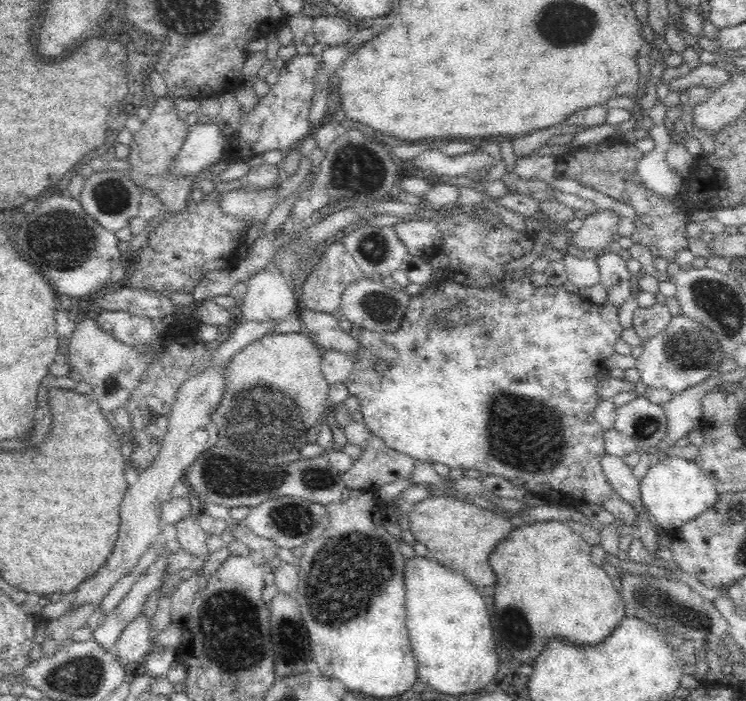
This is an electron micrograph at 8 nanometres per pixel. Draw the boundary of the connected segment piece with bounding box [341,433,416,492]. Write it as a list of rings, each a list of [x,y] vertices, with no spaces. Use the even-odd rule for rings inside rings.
[[[371,433],[359,458],[341,477],[345,486],[352,490],[374,492],[384,484],[409,478],[415,462],[412,457],[395,451],[386,445],[384,439]]]

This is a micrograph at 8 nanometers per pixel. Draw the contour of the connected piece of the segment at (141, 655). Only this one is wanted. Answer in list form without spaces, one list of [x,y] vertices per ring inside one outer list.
[[[144,613],[137,614],[118,637],[114,652],[124,668],[139,667],[146,655],[154,649],[153,643],[150,642],[150,626],[150,617],[146,617]]]

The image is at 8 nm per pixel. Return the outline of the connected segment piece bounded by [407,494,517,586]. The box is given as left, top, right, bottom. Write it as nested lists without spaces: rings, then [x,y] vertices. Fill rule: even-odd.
[[[430,495],[412,504],[407,513],[415,540],[427,547],[428,557],[457,572],[474,586],[494,586],[496,575],[488,558],[496,544],[504,540],[516,525],[488,509],[452,496]]]

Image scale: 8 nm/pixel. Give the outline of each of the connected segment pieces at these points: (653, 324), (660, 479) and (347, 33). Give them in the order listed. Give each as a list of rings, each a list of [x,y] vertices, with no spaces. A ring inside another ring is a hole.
[[[665,302],[654,304],[649,310],[642,307],[636,308],[632,327],[642,338],[642,342],[649,339],[652,335],[663,331],[672,318],[668,306]]]
[[[679,454],[662,458],[654,466],[650,466],[640,480],[639,487],[646,510],[666,532],[680,528],[699,516],[700,512],[706,512],[716,504],[719,494],[710,477],[694,461],[686,460]]]
[[[338,15],[332,16],[313,16],[312,31],[315,34],[317,42],[330,46],[345,44],[350,40],[354,27],[349,19],[341,18]]]

